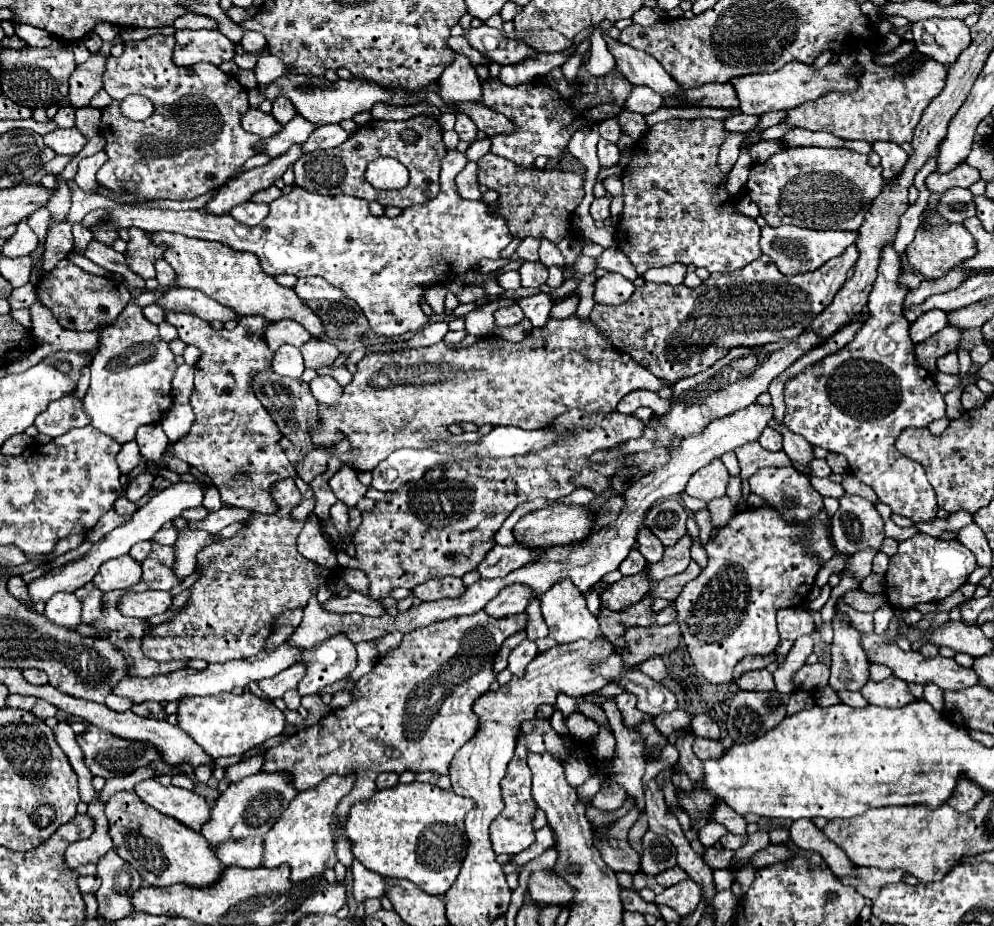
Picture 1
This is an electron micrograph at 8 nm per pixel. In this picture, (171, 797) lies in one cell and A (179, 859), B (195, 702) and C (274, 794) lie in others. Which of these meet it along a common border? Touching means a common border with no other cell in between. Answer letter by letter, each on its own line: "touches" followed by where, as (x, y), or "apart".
A: touches (165, 814)
B: apart
C: touches (206, 821)

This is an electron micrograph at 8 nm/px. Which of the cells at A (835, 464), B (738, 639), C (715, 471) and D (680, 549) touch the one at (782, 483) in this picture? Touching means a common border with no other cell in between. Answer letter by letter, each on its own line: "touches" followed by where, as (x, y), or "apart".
A: apart
B: touches (791, 519)
C: apart
D: apart

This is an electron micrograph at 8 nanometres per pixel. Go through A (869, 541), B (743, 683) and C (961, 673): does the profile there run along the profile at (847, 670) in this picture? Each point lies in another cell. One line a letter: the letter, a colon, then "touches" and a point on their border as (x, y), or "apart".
A: apart
B: apart
C: touches (864, 651)

